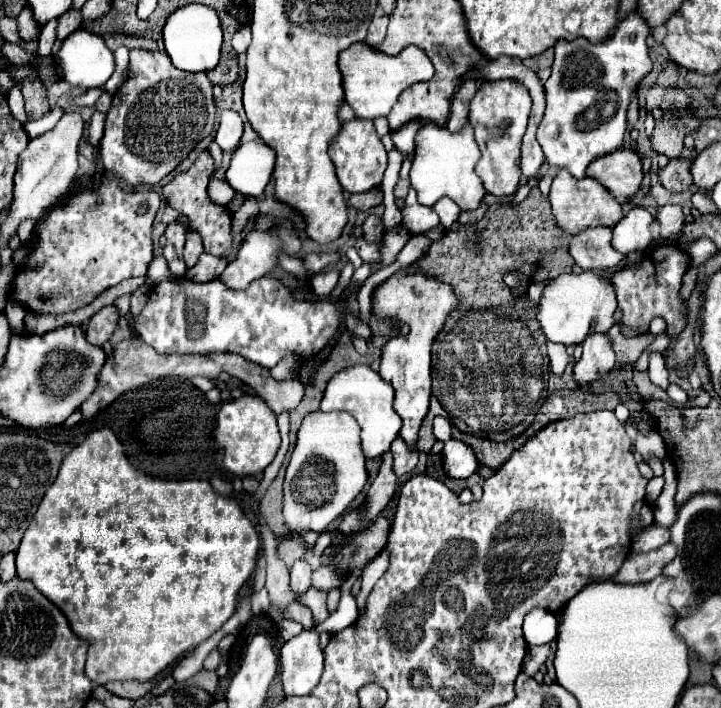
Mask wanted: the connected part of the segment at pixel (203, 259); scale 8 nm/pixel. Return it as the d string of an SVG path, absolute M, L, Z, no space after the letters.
M202 253L198 263L192 269L188 269L188 279L194 279L194 281L216 279L226 269L226 265L228 263L224 257L214 257L210 253Z

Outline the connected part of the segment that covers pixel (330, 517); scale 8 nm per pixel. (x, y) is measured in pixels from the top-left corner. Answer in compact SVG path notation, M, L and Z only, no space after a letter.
M314 411L306 415L298 431L298 441L290 457L284 489L282 489L284 491L284 523L288 531L296 535L304 535L306 531L324 531L334 519L338 519L368 481L364 463L366 463L366 457L362 455L362 449L358 447L358 423L354 423L352 415L346 415L344 411L340 413Z

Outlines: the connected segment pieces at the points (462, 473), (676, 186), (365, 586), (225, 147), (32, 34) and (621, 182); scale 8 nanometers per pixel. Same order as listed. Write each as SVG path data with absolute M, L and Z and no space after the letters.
M458 439L444 443L444 467L446 473L454 479L468 479L478 469L478 459L470 447Z
M676 157L670 159L670 163L664 169L658 171L658 177L668 191L686 191L694 185L690 167L692 167L692 157Z
M384 549L384 551L380 551L380 553L366 565L366 569L364 569L364 573L362 573L362 591L360 591L360 595L356 597L358 609L364 607L366 595L372 591L374 583L384 575L386 567L388 567L388 553L386 553L386 549Z
M226 109L220 117L220 127L216 131L216 143L222 151L232 153L238 145L240 145L240 137L242 137L242 119L236 111Z
M30 5L24 7L22 13L18 15L18 31L20 31L20 37L22 37L24 41L38 39L40 29L36 27L36 21L32 19L32 9L30 9Z
M618 149L610 155L604 155L602 159L596 159L590 163L586 175L608 187L616 199L634 197L640 191L644 179L642 161L632 149Z

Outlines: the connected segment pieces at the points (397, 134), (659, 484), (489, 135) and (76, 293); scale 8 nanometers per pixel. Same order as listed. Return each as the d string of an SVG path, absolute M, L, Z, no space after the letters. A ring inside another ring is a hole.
M408 121L404 123L400 129L392 131L390 137L392 137L392 143L394 147L404 153L404 155L412 155L414 153L414 137L416 137L416 131L420 127L420 121Z
M654 477L654 479L650 479L650 483L648 483L648 487L646 487L646 501L648 501L648 503L654 503L654 501L658 499L658 495L660 495L662 487L664 487L664 477Z
M514 79L486 81L480 85L478 93L470 103L470 123L474 127L476 143L482 151L482 159L476 165L478 177L484 181L484 187L492 195L510 195L518 189L520 181L520 141L526 131L530 115L530 95L526 87Z
M106 177L102 185L94 191L80 189L64 207L50 211L50 217L46 217L46 223L42 223L42 227L34 229L36 243L28 259L16 267L10 295L14 295L14 299L18 299L26 309L58 315L84 307L86 303L90 303L90 299L124 279L144 277L152 261L152 223L158 207L158 193L126 191L110 177ZM140 207L146 207L146 213L140 213Z

